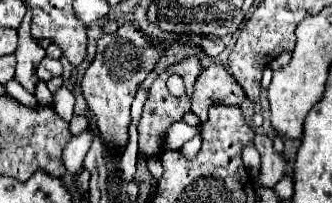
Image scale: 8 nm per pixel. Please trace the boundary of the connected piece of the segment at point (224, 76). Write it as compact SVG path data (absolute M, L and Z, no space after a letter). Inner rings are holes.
M210 65L200 73L194 85L190 111L200 121L206 121L210 105L216 105L216 103L240 105L244 99L246 99L246 93L236 83L236 79L222 65Z

